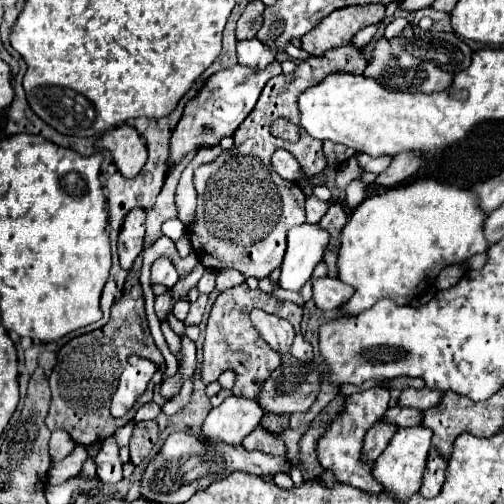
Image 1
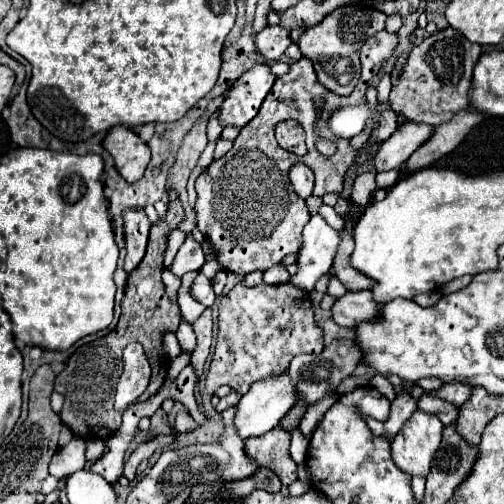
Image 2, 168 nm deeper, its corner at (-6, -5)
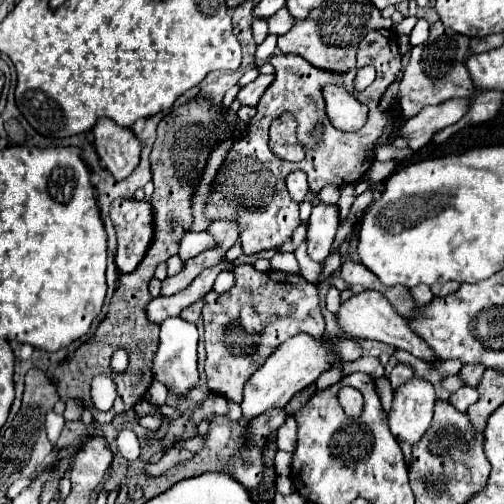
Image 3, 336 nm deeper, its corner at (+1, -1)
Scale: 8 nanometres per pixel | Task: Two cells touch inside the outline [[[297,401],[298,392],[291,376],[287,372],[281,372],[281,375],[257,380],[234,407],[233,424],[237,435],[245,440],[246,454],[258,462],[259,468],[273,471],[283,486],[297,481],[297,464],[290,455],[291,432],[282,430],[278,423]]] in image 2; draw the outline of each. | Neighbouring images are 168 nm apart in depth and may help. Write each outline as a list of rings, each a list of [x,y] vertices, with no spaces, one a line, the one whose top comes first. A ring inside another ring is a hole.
[[[281,372],[281,375],[268,379],[257,380],[234,407],[233,424],[237,435],[243,440],[264,435],[278,426],[280,419],[283,419],[297,401],[298,392],[287,372]]]
[[[280,426],[271,431],[246,439],[244,449],[249,458],[258,462],[259,468],[273,471],[284,486],[297,481],[297,464],[290,455],[291,432],[284,431]]]

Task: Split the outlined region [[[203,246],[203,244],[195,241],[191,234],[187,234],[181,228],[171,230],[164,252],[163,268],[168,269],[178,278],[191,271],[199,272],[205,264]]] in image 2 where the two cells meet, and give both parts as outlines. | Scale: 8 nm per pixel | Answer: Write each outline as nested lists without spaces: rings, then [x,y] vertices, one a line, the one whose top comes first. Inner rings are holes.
[[[175,228],[170,231],[167,238],[167,246],[164,252],[163,268],[168,269],[172,265],[174,257],[176,257],[177,251],[184,244],[187,232],[181,230],[181,228]]]
[[[187,234],[184,244],[177,251],[178,253],[176,253],[172,265],[168,267],[168,271],[171,271],[178,278],[191,271],[199,272],[200,268],[205,264],[203,246],[203,244],[195,241],[191,234]]]

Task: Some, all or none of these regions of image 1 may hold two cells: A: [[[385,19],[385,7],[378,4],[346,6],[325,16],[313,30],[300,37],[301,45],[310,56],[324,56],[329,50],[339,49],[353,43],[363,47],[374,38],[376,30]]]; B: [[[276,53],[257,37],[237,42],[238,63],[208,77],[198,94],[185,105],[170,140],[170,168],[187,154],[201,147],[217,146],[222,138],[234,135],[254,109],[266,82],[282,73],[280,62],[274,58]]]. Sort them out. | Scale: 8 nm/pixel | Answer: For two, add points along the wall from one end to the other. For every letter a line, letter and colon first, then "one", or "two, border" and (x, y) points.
A: two, border (381, 21), (370, 23), (360, 29), (353, 36), (353, 42)
B: two, border (274, 60), (261, 68), (238, 63)

